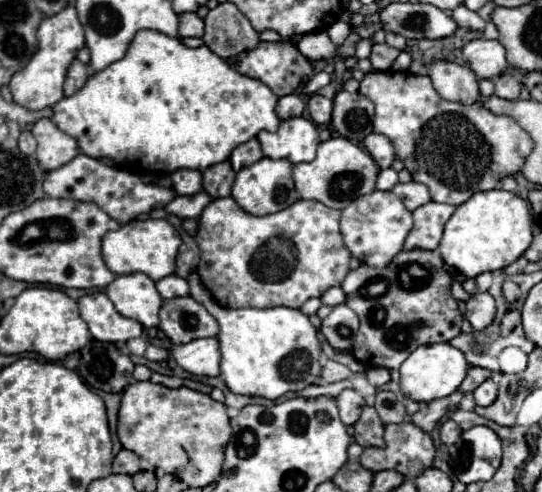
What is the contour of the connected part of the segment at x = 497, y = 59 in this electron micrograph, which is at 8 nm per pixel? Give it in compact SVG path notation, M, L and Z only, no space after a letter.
M475 39L463 47L465 65L477 75L477 79L493 79L503 73L507 67L505 63L505 49L499 41Z

